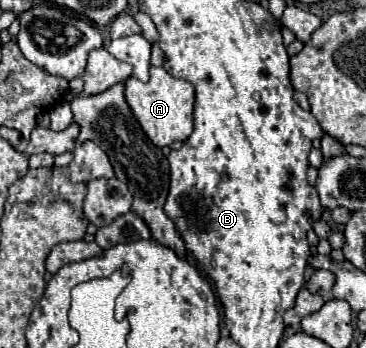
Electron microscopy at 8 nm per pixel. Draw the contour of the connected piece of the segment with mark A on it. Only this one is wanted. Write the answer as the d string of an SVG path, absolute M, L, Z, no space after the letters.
M151 67L151 79L147 83L129 77L125 81L125 99L131 111L135 113L135 119L139 121L141 129L157 147L165 147L175 141L185 141L193 133L193 85L189 81L171 77L163 67Z

